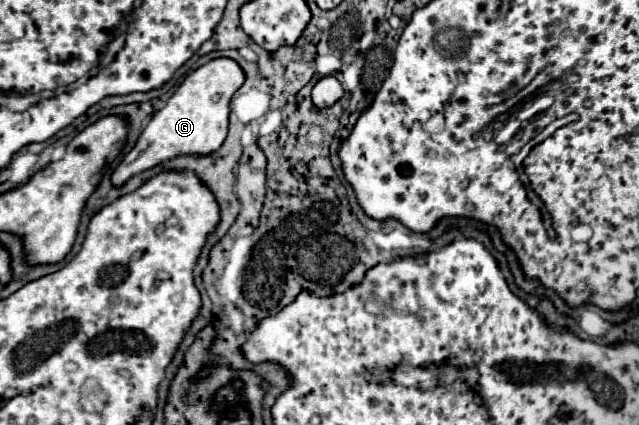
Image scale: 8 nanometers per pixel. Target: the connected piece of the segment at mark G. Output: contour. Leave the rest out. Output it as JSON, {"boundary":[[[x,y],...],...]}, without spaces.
{"boundary":[[[218,57],[208,61],[206,65],[192,71],[184,83],[176,89],[176,93],[168,99],[164,109],[154,113],[142,135],[138,137],[134,149],[122,159],[122,163],[112,173],[112,185],[120,187],[128,177],[146,171],[166,159],[188,153],[212,153],[216,151],[228,133],[228,115],[230,115],[230,99],[236,89],[246,81],[244,69],[230,57]]]}

